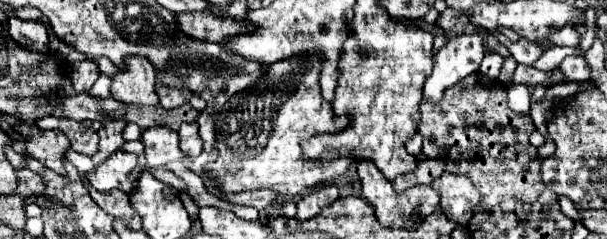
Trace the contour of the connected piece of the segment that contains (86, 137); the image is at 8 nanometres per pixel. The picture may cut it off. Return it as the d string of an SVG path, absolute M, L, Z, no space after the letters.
M46 116L46 118L38 120L36 124L42 126L44 130L46 128L62 130L70 138L72 148L80 154L92 156L98 150L98 134L92 128L84 128L82 122L74 122L74 120L68 120L68 118L56 118L56 116Z

